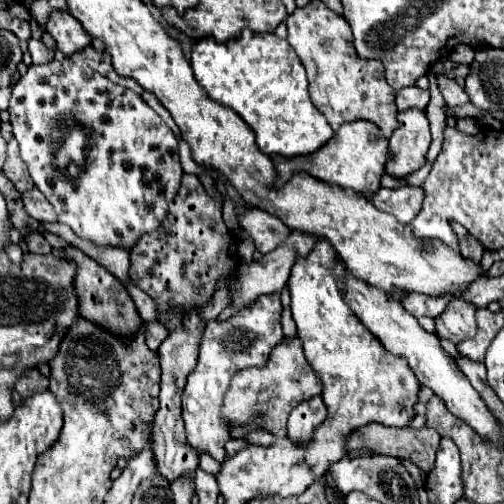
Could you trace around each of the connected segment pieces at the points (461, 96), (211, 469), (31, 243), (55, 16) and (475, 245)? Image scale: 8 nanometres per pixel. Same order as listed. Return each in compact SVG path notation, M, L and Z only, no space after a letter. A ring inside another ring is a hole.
M438 74L436 80L438 80L438 88L440 88L440 94L442 94L442 98L444 98L446 104L460 106L460 104L466 104L470 100L466 96L466 92L452 78L446 78L444 74Z
M205 452L199 453L199 468L210 474L217 474L220 471L221 464L214 460Z
M30 232L26 236L26 244L28 244L28 250L34 254L50 254L52 252L50 244L44 240L44 236L40 232Z
M52 10L46 22L46 32L50 32L58 44L58 50L64 56L70 56L86 46L90 46L92 36L84 30L74 16L66 10Z
M468 236L468 240L460 238L460 240L458 240L458 246L460 246L460 252L462 252L464 256L474 258L476 262L480 262L480 260L482 260L484 246L482 246L482 244L480 244L476 238L472 238L472 236Z

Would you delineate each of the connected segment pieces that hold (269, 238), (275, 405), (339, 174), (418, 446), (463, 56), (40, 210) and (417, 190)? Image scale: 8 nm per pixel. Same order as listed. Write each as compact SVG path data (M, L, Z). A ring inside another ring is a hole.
M250 208L244 214L238 214L238 220L240 226L250 232L256 250L260 250L262 254L268 254L274 248L278 248L278 244L282 244L282 240L286 240L286 236L290 234L290 230L282 224L282 220L270 216L266 210L260 208Z
M284 338L280 344L276 344L276 348L272 348L270 358L264 366L240 370L232 378L222 404L222 420L228 426L248 426L256 420L258 428L274 434L276 438L284 438L286 420L292 408L298 406L302 400L318 396L322 392L320 388L322 384L318 382L314 370L310 368L302 352L300 338Z
M366 120L342 124L340 130L318 152L310 156L298 156L298 158L272 156L274 168L278 172L276 184L278 182L284 184L290 180L294 172L304 170L322 182L334 182L342 188L352 188L356 192L376 192L380 188L380 178L384 176L386 160L388 160L388 140L380 138L378 128Z
M368 424L368 428L358 428L350 440L348 440L348 450L360 450L360 448L368 448L372 450L372 454L382 454L382 456L392 456L396 460L410 460L412 464L416 464L424 474L430 472L430 468L434 468L434 456L440 444L440 434L434 432L432 428L386 428L382 424Z
M458 44L452 54L450 54L450 60L456 62L456 64L470 64L474 60L474 48L466 46L466 44Z
M38 188L22 194L22 200L24 200L26 212L32 218L36 218L38 222L58 222L58 216L56 216L52 204L44 198L44 194Z
M400 186L394 190L380 188L372 198L372 204L378 210L392 214L404 224L416 218L416 214L422 208L422 202L424 202L422 186Z

